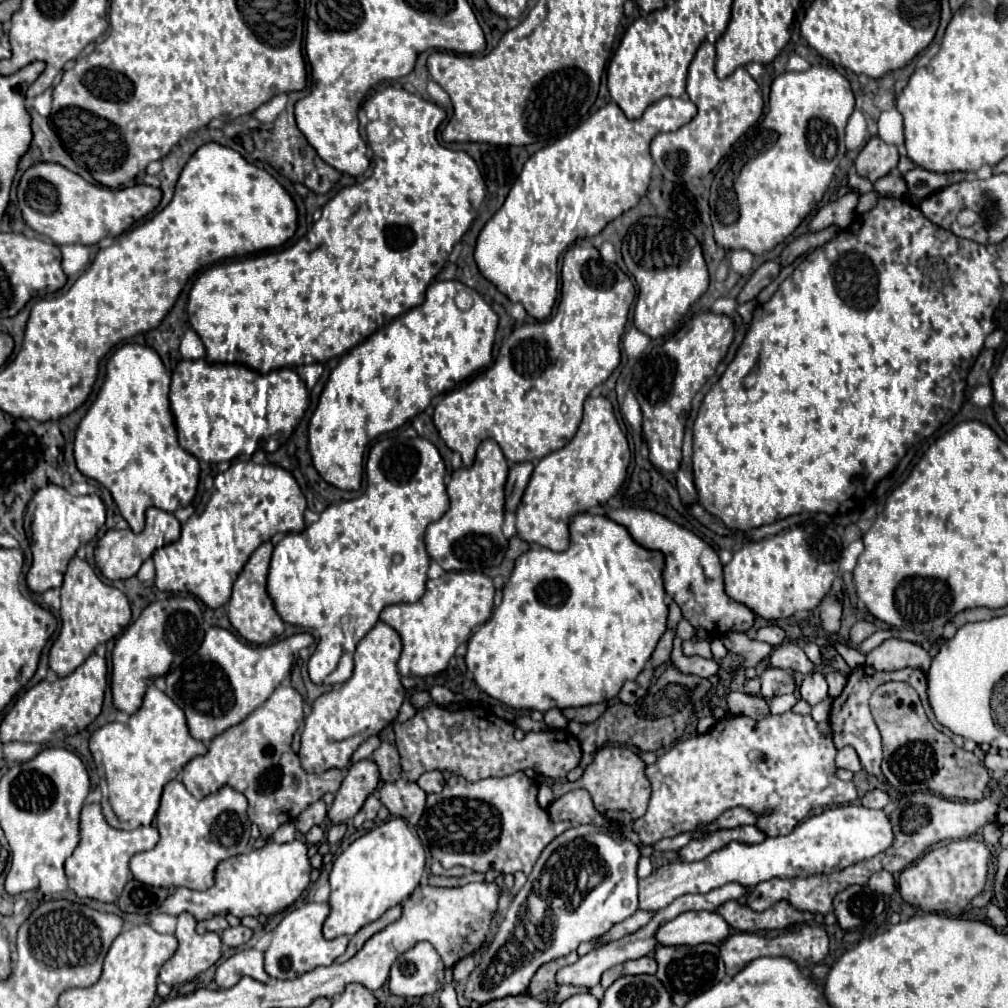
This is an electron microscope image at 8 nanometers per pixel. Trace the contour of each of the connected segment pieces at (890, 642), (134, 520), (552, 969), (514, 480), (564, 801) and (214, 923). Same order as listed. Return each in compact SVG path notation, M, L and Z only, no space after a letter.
M894 637L886 639L882 645L878 645L866 655L866 665L878 671L894 671L902 667L916 667L928 671L930 661L930 653L924 651L920 645Z
M126 343L108 359L100 393L76 429L74 457L78 469L112 493L134 533L144 529L146 509L158 507L174 513L188 507L198 489L200 463L178 443L168 395L170 373L158 353Z
M564 957L552 959L550 963L544 963L536 971L536 975L532 977L530 987L528 987L528 995L538 997L540 993L554 993L556 991L556 973L562 969L562 963L564 963Z
M514 463L508 473L506 483L506 511L516 511L520 497L524 495L524 489L528 487L528 481L532 477L532 463Z
M572 789L560 799L556 799L548 807L548 815L552 821L570 821L572 825L580 823L594 823L594 825L608 825L608 821L596 813L588 791Z
M216 915L216 917L212 917L212 919L206 919L206 921L204 921L204 927L206 927L206 931L222 933L222 931L228 927L228 921L226 921L222 915Z

